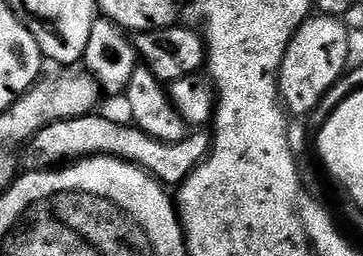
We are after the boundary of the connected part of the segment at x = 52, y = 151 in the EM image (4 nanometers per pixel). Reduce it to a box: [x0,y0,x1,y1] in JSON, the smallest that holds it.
[33,114,212,186]

